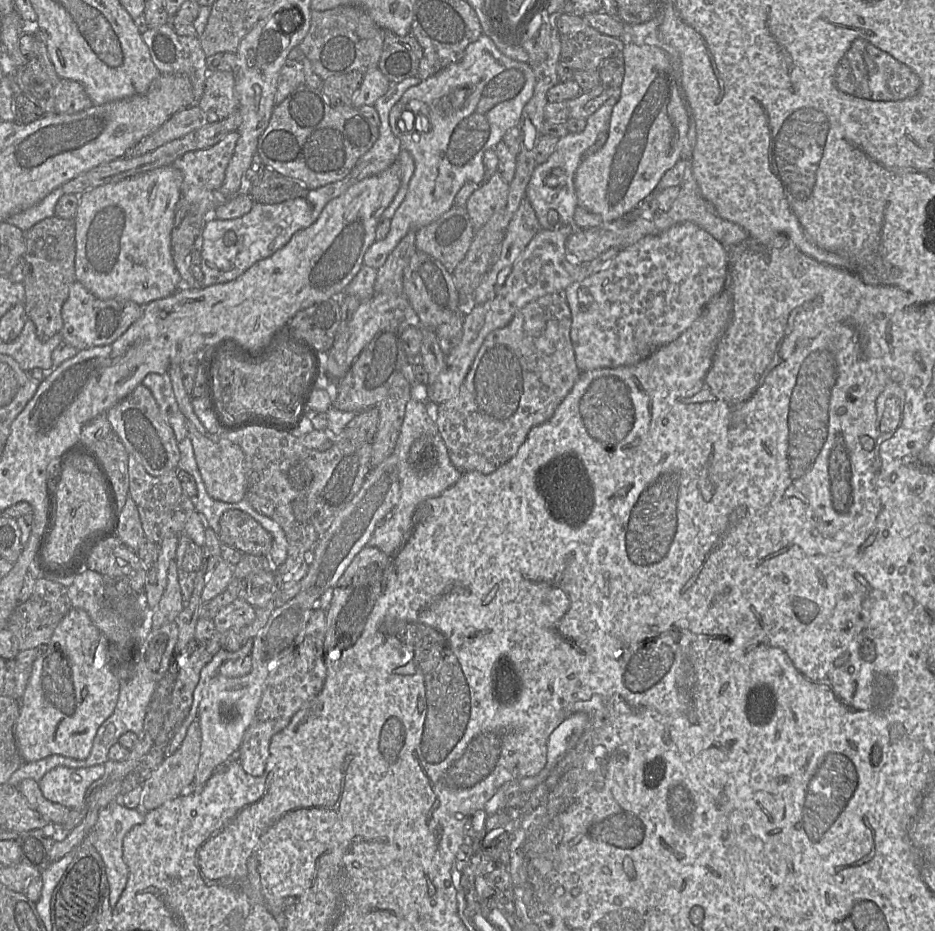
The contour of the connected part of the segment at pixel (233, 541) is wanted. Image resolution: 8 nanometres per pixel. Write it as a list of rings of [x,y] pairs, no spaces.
[[[238,509],[225,511],[219,520],[219,533],[214,532],[220,543],[242,554],[266,556],[272,546],[271,534],[253,517]]]

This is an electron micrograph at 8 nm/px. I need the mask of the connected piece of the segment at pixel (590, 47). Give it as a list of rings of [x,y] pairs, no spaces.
[[[563,13],[557,19],[561,42],[560,63],[575,70],[595,71],[602,62],[610,57],[620,57],[625,47],[622,38],[614,38],[600,33],[591,27],[582,16]]]

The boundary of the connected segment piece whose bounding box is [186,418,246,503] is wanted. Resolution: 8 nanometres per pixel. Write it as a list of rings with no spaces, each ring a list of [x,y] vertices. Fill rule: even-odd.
[[[186,418],[187,437],[190,438],[199,472],[207,493],[215,500],[235,503],[245,498],[246,462],[241,447],[225,438],[206,436]]]

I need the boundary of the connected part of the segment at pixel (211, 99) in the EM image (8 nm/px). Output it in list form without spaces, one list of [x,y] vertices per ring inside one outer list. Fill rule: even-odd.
[[[230,71],[209,72],[203,95],[196,104],[206,113],[213,111],[219,120],[229,117],[238,110],[234,73]]]

